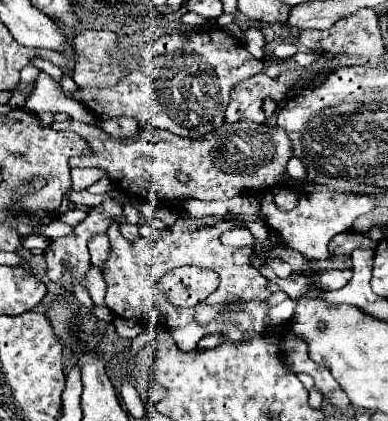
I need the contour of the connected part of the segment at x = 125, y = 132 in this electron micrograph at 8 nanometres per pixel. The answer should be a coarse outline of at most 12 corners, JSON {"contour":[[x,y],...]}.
{"contour":[[107,118],[97,124],[117,140],[137,132],[135,118]]}

